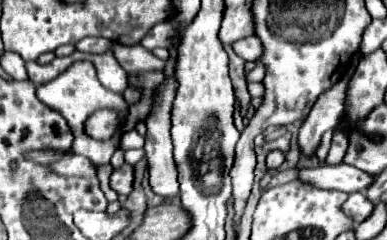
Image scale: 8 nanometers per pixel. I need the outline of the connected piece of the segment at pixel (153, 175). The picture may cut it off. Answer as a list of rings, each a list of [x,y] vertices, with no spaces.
[[[171,52],[173,56],[167,60],[165,66],[165,74],[167,74],[167,82],[165,88],[159,90],[159,102],[153,104],[153,114],[147,118],[147,136],[145,136],[145,152],[147,152],[147,162],[149,162],[149,182],[153,192],[165,196],[165,198],[173,198],[179,194],[179,182],[177,182],[177,168],[173,162],[173,146],[171,146],[171,136],[169,136],[169,112],[171,112],[171,102],[175,96],[175,78],[173,78],[173,70],[175,70],[175,52]]]

